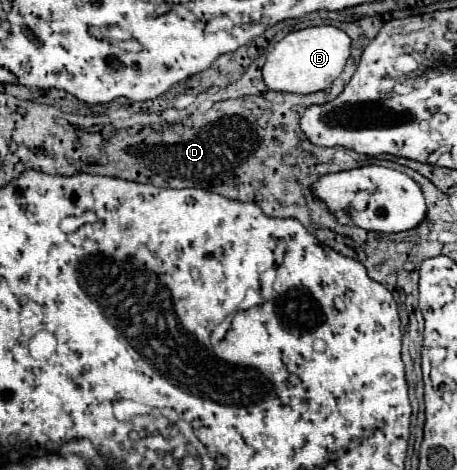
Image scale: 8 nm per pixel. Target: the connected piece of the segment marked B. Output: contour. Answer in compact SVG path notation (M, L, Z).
M313 26L289 32L277 46L269 52L263 66L263 80L269 90L291 92L291 94L313 94L327 90L335 78L343 72L345 62L349 60L351 40L349 36L335 26Z

